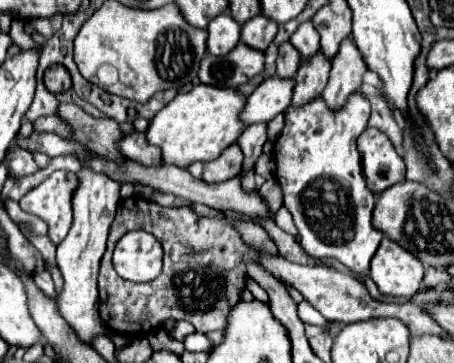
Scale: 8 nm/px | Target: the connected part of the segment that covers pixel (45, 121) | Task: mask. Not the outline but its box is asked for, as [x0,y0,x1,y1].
[34,115,72,139]

